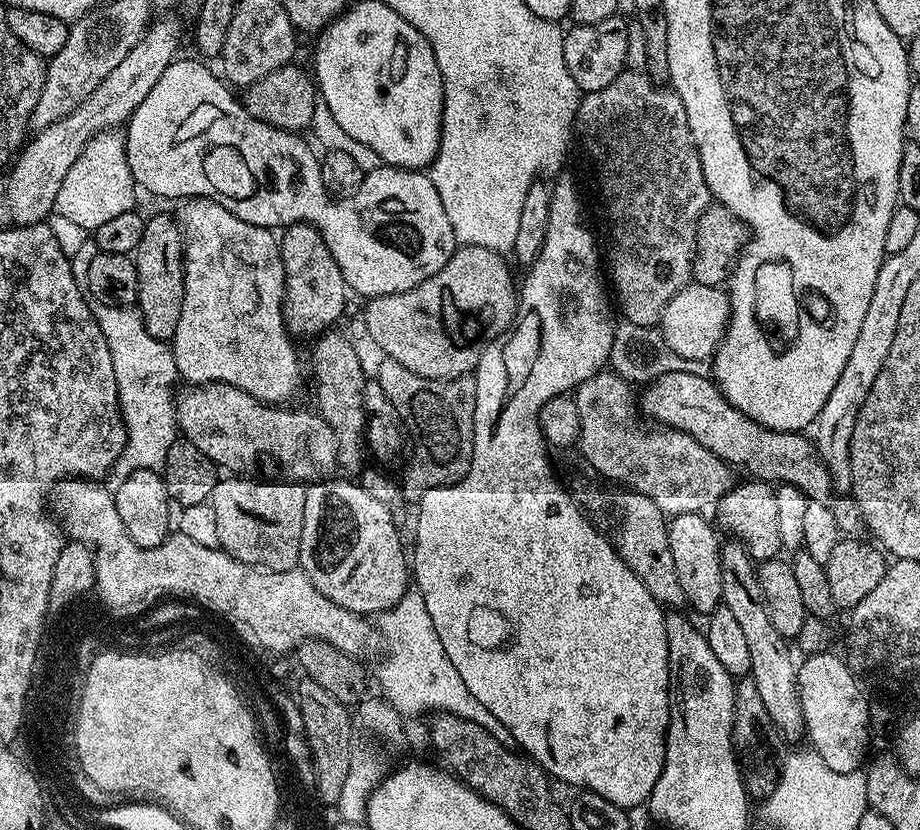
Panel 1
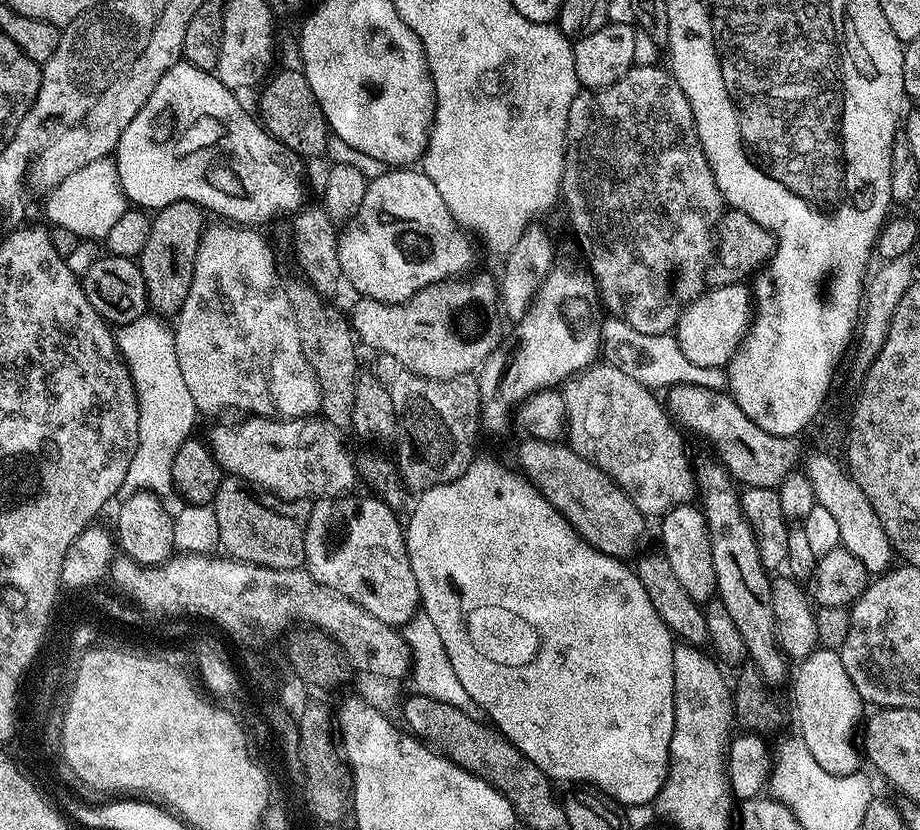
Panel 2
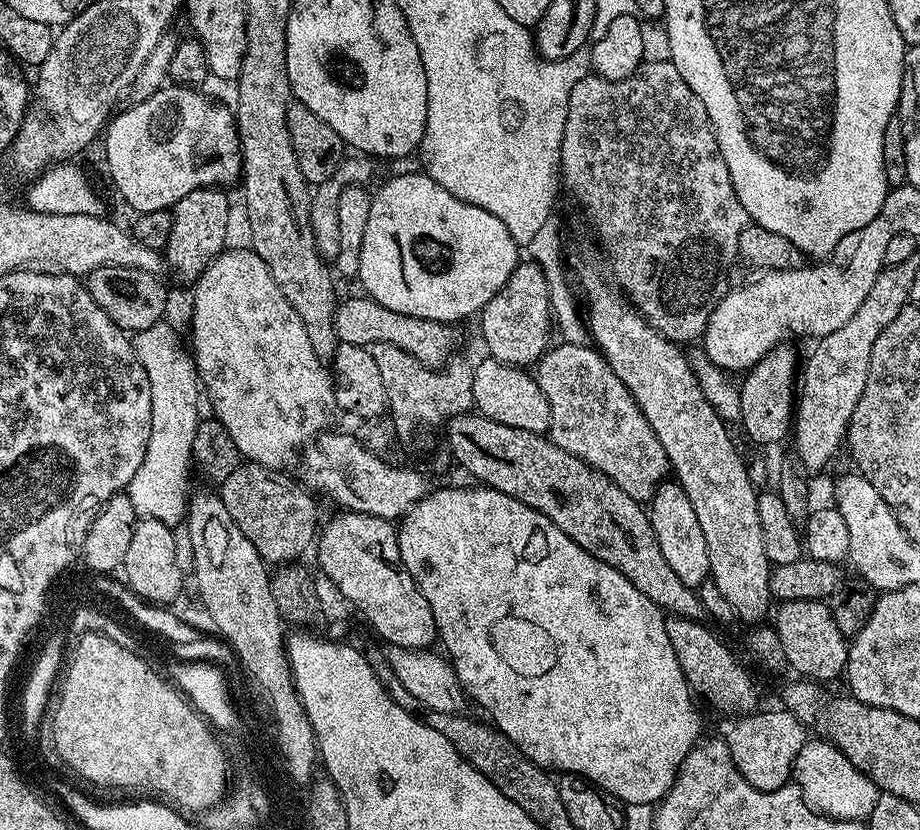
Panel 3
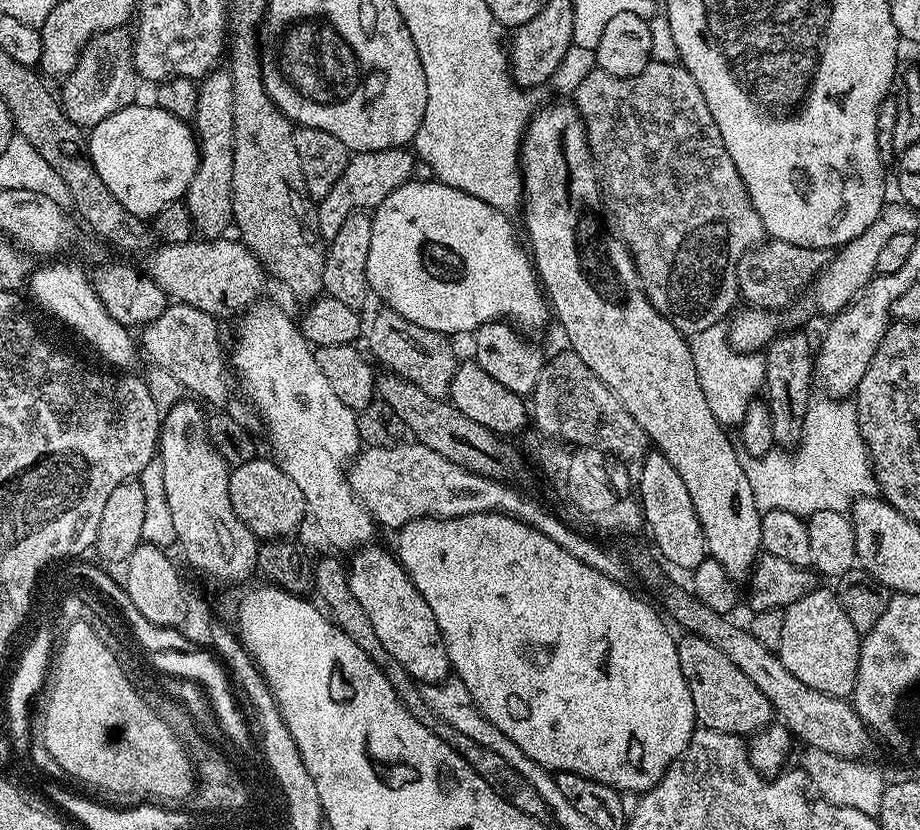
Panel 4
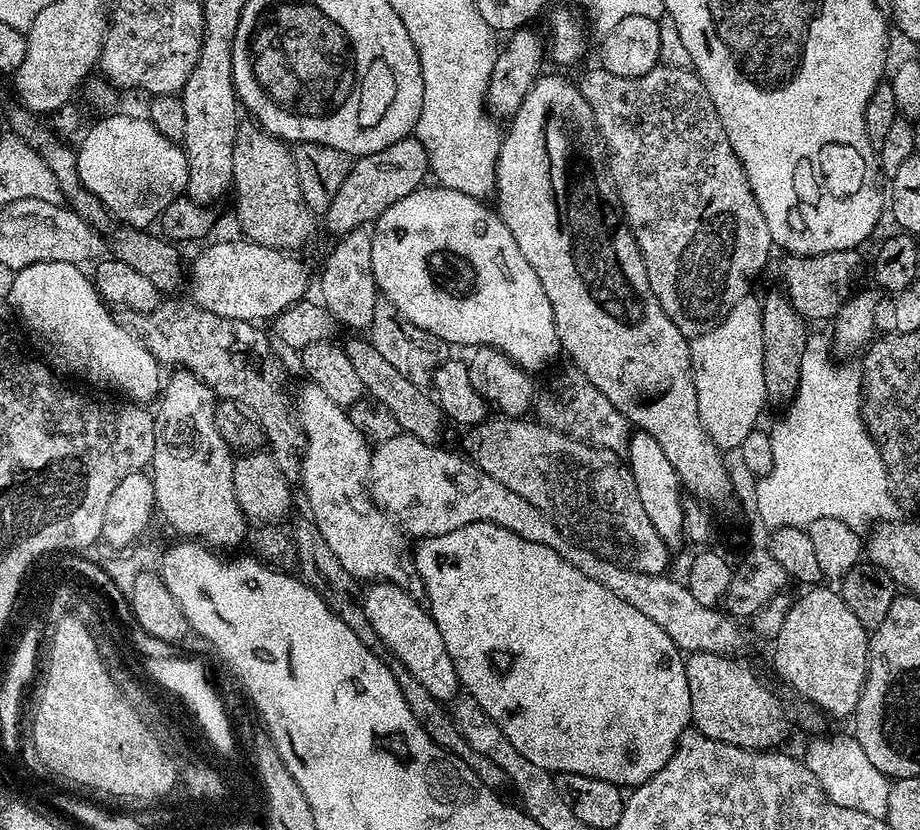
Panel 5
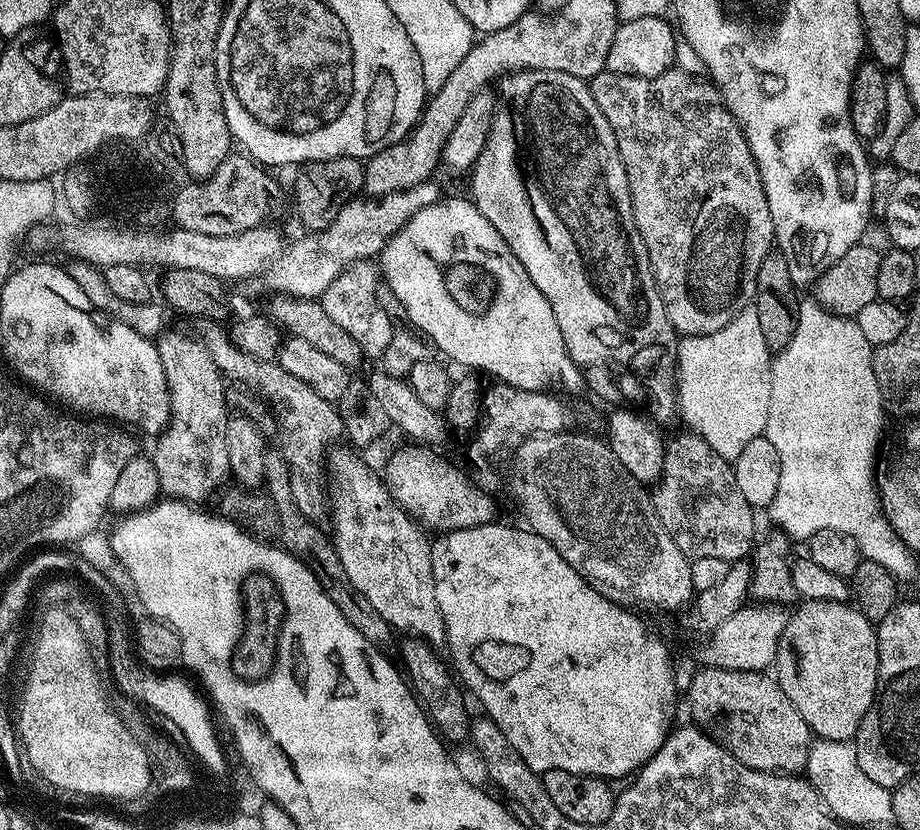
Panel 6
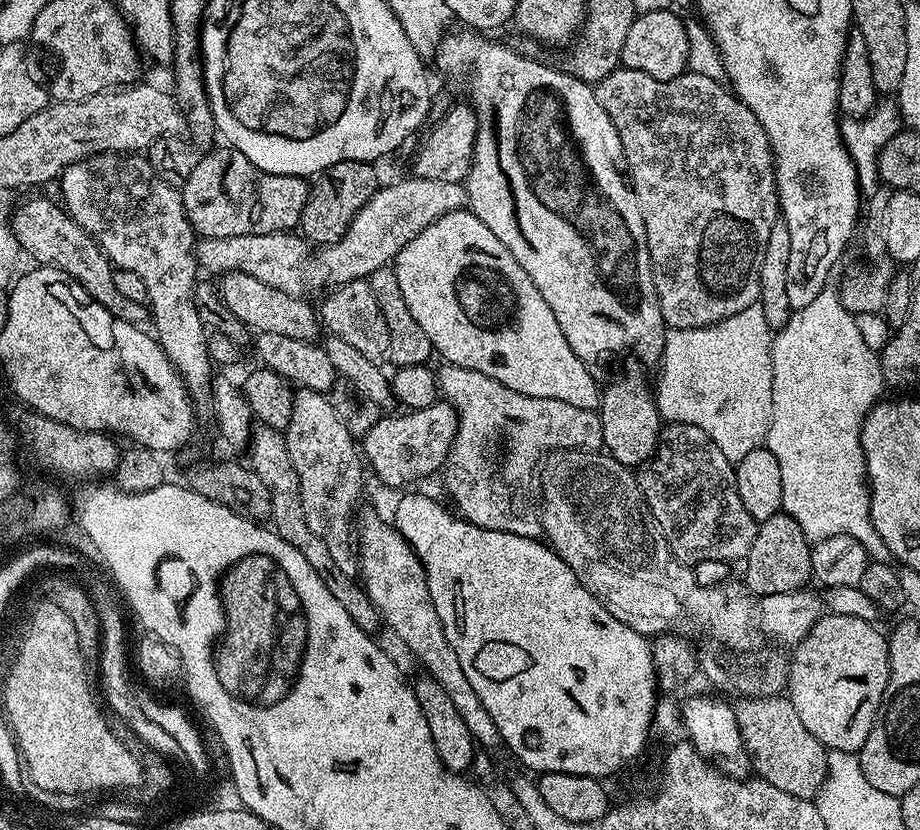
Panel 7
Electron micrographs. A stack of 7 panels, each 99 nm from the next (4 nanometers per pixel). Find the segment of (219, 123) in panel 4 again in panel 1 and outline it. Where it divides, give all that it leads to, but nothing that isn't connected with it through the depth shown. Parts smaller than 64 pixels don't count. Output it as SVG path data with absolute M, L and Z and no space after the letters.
M149 215L145 219L142 242L138 242L134 259L138 274L135 307L154 339L171 341L178 330L178 318L182 318L184 297L184 233L171 215Z

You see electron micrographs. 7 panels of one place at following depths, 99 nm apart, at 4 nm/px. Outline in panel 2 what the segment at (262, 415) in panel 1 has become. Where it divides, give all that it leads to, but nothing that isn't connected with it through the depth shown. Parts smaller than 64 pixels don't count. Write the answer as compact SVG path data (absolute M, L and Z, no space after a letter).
M319 415L297 420L248 418L238 428L216 428L210 447L221 469L229 476L273 492L284 502L313 498L340 498L356 484L358 464L337 425Z

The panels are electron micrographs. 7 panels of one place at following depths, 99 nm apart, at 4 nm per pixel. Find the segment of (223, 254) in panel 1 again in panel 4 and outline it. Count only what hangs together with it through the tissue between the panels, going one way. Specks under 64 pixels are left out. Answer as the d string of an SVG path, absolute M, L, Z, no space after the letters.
M257 302L243 313L244 321L240 324L240 333L236 336L236 345L231 345L230 348L230 368L234 373L235 379L238 381L239 387L242 389L243 395L246 397L253 409L264 419L264 424L268 427L268 440L272 443L272 448L276 451L274 462L279 466L286 478L290 478L290 482L294 482L294 486L298 486L298 490L302 490L302 498L304 506L309 517L316 519L316 524L320 527L320 532L333 544L336 548L341 548L345 554L351 553L353 550L359 550L373 543L372 535L378 531L378 525L372 519L372 515L365 510L362 502L354 494L354 490L348 481L348 469L353 460L356 459L362 448L362 441L358 434L358 426L356 425L357 413L346 406L346 402L341 402L338 399L338 394L334 394L334 389L331 388L330 382L326 378L326 374L322 374L322 370L318 367L316 354L313 345L309 344L308 339L300 332L299 323L295 319L291 320L286 313L280 308L275 308L272 304L264 304L265 302Z

